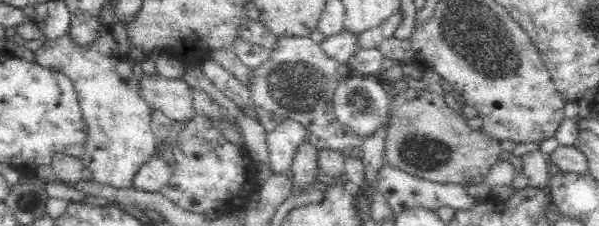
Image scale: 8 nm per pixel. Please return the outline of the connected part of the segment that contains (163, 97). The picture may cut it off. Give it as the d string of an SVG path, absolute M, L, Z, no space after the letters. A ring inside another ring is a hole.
M147 76L141 81L146 89L147 101L169 119L183 124L197 119L198 114L185 81Z

